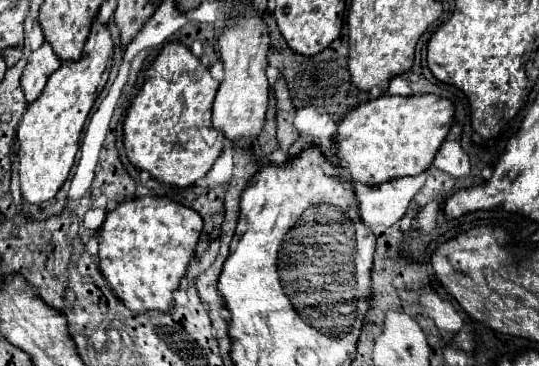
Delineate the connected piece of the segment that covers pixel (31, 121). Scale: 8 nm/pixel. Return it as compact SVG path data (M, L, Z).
M94 21L82 57L78 61L62 63L60 69L50 75L42 95L32 105L28 105L16 129L16 137L18 137L16 155L20 159L20 193L22 199L28 201L30 205L40 205L50 201L68 179L68 173L76 159L78 139L84 121L98 93L106 85L108 71L112 65L112 53L114 53L114 43L110 39L108 27Z

